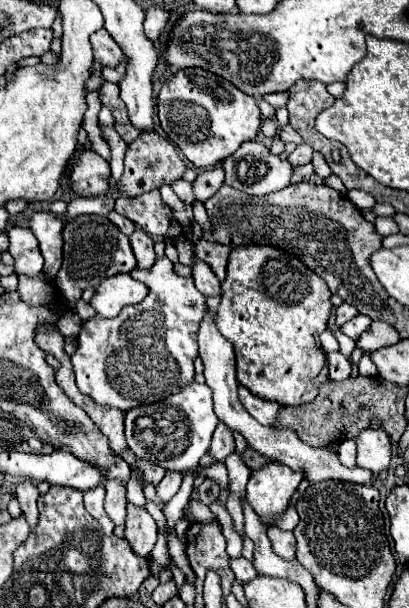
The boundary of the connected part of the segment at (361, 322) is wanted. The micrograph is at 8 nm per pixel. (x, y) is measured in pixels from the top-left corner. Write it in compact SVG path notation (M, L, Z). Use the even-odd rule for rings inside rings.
M358 314L358 316L354 316L350 322L346 322L346 324L342 326L342 332L344 332L346 336L350 336L352 340L358 340L358 336L360 336L370 324L372 324L372 320L370 320L368 316Z

